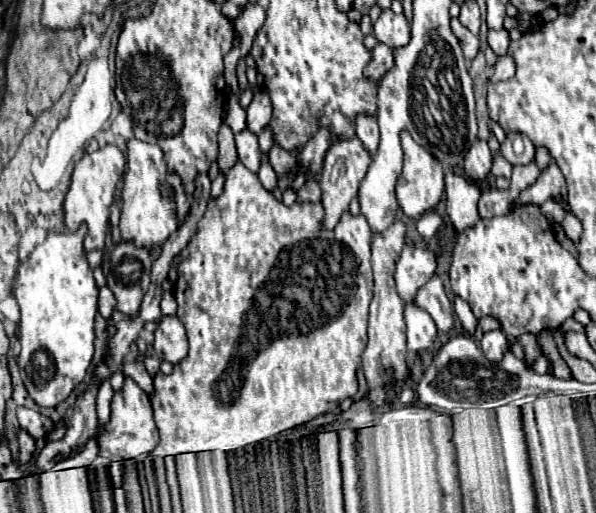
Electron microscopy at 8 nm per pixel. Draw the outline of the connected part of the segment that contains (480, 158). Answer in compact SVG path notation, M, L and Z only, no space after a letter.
M477 139L465 155L465 173L473 181L483 181L491 169L491 149L487 141Z

